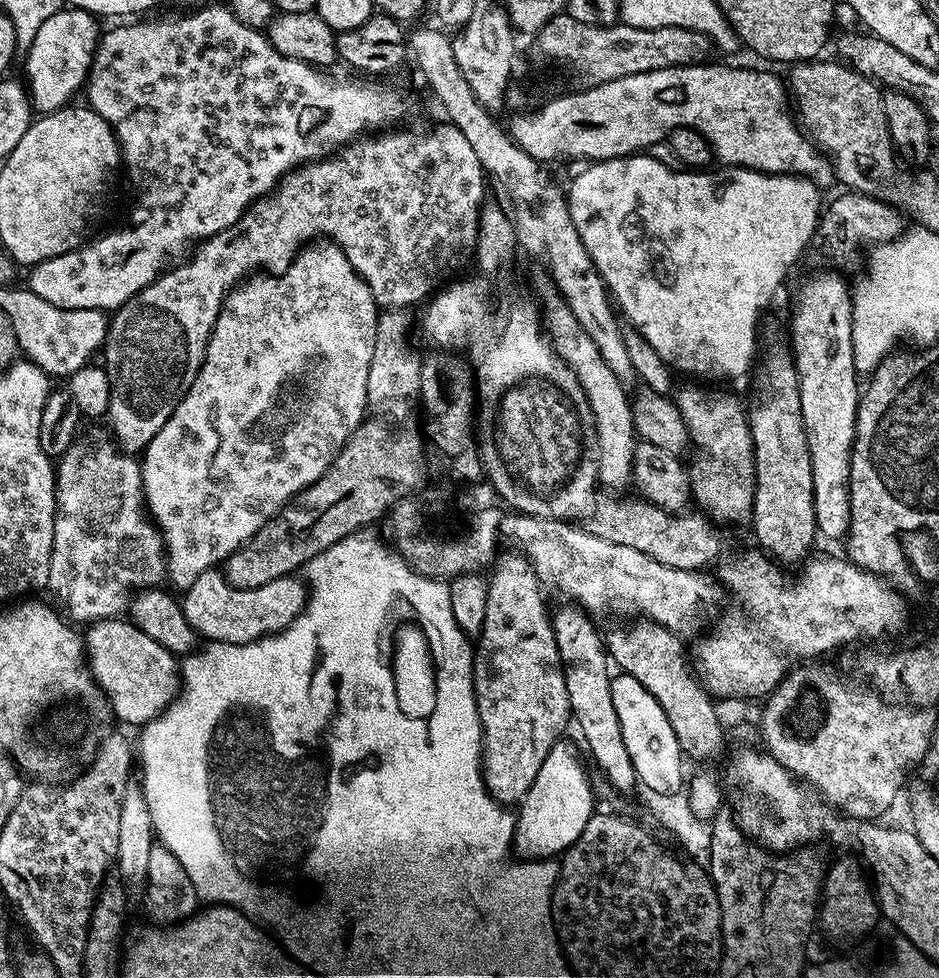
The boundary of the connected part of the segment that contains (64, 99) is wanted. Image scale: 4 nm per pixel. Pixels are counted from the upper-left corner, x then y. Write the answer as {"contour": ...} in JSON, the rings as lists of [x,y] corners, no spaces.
{"contour":[[[65,6],[59,12],[50,14],[38,34],[34,34],[34,42],[27,48],[28,80],[26,87],[30,93],[33,109],[37,113],[57,112],[65,107],[76,91],[85,87],[88,74],[92,71],[92,60],[96,56],[96,45],[102,35],[101,21],[91,12]]]}

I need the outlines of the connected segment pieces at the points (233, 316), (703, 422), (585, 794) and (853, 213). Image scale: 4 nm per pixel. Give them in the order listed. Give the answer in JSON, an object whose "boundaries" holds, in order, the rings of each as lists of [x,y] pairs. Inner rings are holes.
{"boundaries":[[[[313,242],[300,250],[285,272],[279,274],[253,274],[243,281],[224,299],[224,308],[218,314],[214,330],[208,339],[206,354],[198,370],[198,378],[186,390],[186,398],[178,402],[174,414],[154,434],[154,438],[145,446],[142,453],[144,503],[148,515],[164,535],[164,555],[168,558],[167,583],[173,589],[186,590],[194,586],[198,574],[213,571],[223,565],[247,540],[254,538],[271,516],[277,516],[289,500],[294,499],[306,486],[318,482],[322,474],[334,462],[346,441],[365,423],[364,410],[369,407],[367,400],[367,375],[370,360],[374,357],[375,330],[378,317],[378,305],[368,283],[356,273],[354,266],[346,258],[344,251],[331,242]]],[[[715,387],[684,388],[674,396],[674,403],[680,416],[684,419],[684,426],[689,441],[700,447],[700,453],[692,460],[688,471],[688,486],[691,499],[697,504],[701,513],[707,514],[717,525],[740,524],[751,521],[752,499],[756,493],[756,459],[752,449],[752,431],[748,429],[748,418],[745,405],[740,405],[736,396],[728,392],[715,392]]],[[[559,740],[551,748],[533,786],[519,805],[513,851],[521,859],[554,858],[566,852],[595,813],[594,794],[588,776],[580,764],[575,746],[566,741]]],[[[851,190],[843,193],[832,205],[825,207],[818,225],[819,235],[824,235],[824,245],[820,252],[836,270],[852,268],[860,260],[860,244],[884,244],[897,239],[905,231],[905,217],[899,208],[878,200],[875,196],[866,196]]]]}

